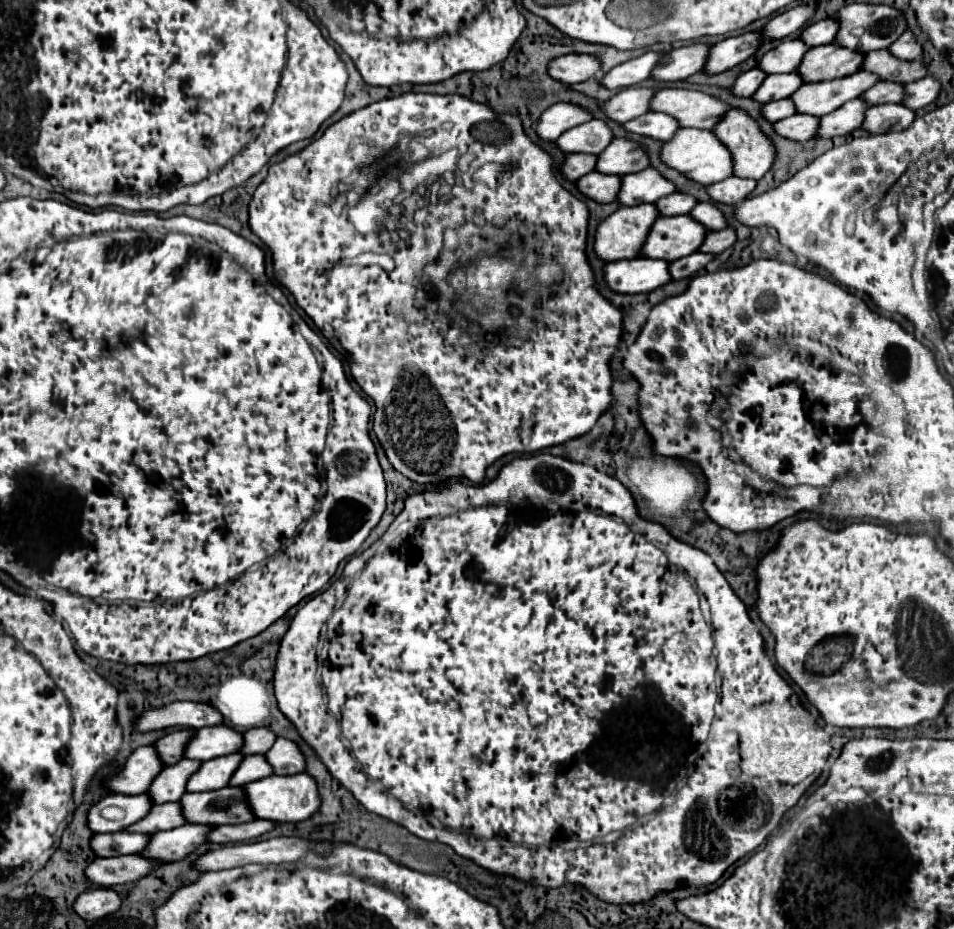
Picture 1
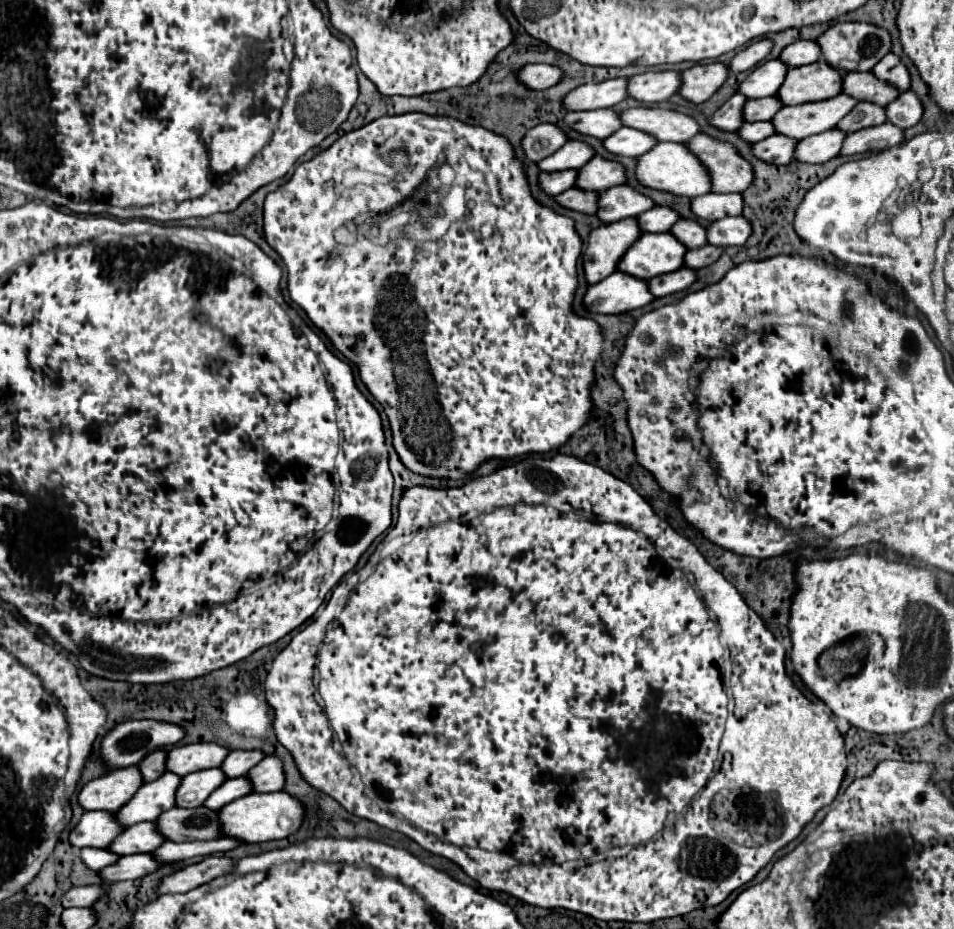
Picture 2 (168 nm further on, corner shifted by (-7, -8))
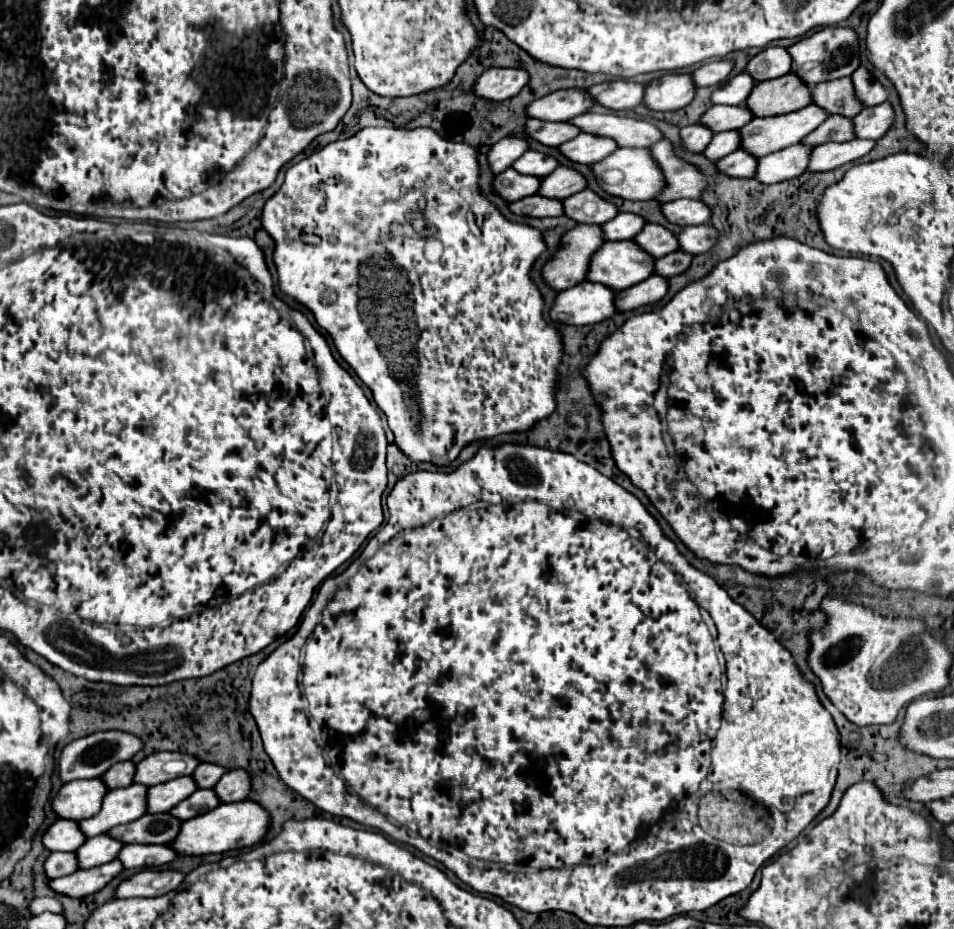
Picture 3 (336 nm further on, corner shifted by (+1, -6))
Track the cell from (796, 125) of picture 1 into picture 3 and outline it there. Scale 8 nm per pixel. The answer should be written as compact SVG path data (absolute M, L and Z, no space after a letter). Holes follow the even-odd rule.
M737 149L737 151L729 153L725 159L719 159L717 169L725 171L731 177L753 177L757 163L759 163L759 159L753 159L753 155L745 155L745 151Z

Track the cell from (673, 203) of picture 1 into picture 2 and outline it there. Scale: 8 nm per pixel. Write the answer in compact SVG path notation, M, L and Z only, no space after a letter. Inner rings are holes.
M653 207L637 217L641 233L665 233L675 221L679 221L679 215L669 207Z

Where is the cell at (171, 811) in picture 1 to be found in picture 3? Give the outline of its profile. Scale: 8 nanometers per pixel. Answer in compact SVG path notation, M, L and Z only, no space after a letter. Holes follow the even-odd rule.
M101 833L93 839L87 839L77 849L79 867L87 869L87 867L97 867L97 865L109 863L119 855L121 847L125 847L125 843L117 843L117 839L109 839L107 833Z

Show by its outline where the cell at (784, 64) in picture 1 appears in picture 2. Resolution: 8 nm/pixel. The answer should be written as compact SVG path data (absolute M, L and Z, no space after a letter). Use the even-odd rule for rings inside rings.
M777 59L767 61L763 65L759 65L757 69L753 69L751 75L739 85L737 91L741 95L745 95L747 99L771 97L781 87L787 71L789 71L789 67L785 67L781 61L777 61Z

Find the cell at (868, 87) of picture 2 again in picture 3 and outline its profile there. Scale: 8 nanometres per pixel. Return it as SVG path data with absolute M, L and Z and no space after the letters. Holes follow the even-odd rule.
M851 77L835 79L829 83L819 83L817 87L813 87L813 103L827 109L831 115L839 113L845 117L853 117L861 109L865 109L865 105L855 95Z

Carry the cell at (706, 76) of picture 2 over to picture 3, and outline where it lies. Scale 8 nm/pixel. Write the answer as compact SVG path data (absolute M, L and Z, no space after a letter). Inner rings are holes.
M689 73L663 75L647 85L645 105L653 111L677 111L693 101L695 91Z

